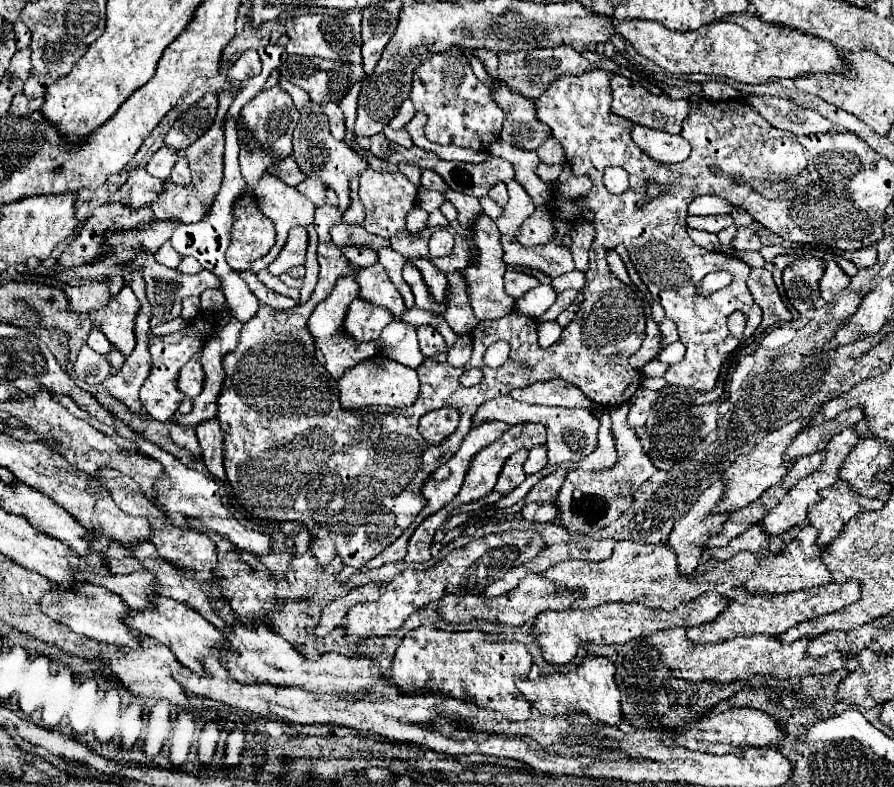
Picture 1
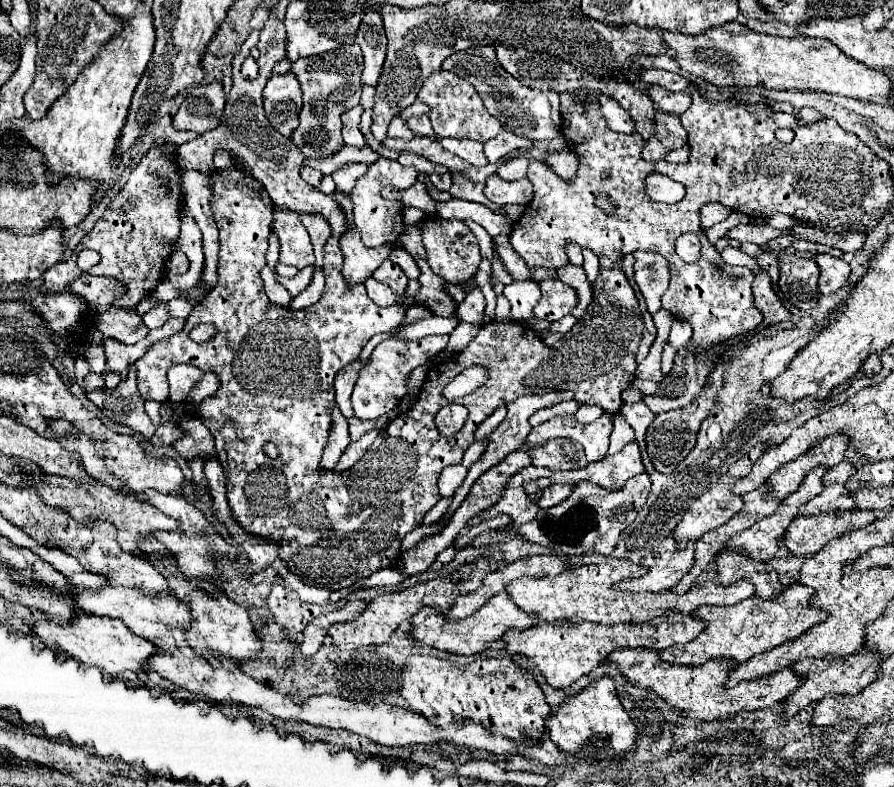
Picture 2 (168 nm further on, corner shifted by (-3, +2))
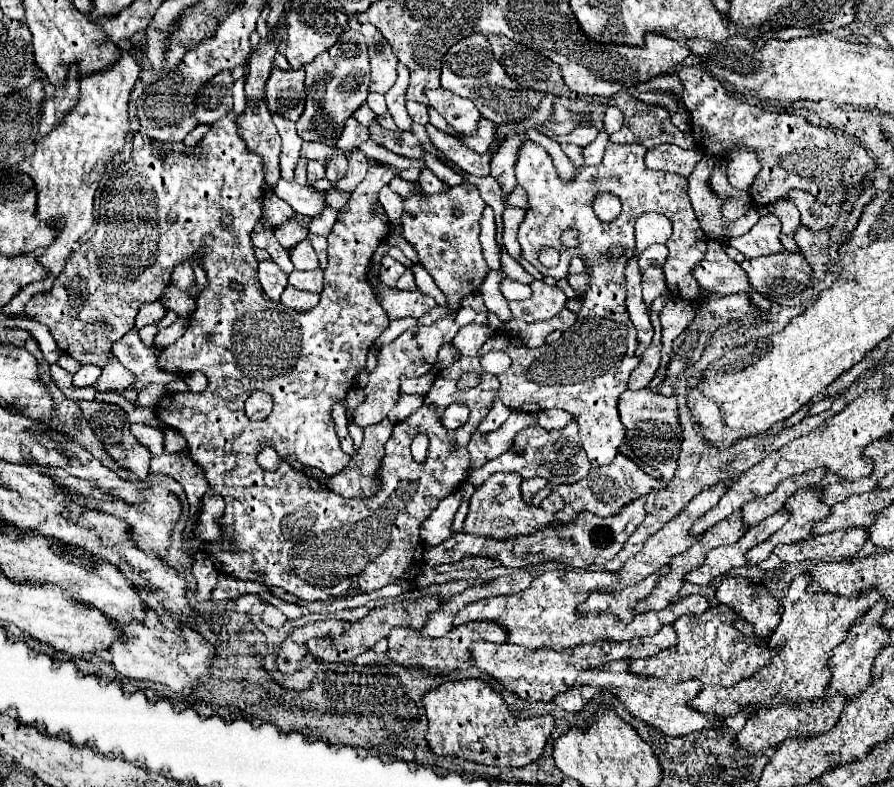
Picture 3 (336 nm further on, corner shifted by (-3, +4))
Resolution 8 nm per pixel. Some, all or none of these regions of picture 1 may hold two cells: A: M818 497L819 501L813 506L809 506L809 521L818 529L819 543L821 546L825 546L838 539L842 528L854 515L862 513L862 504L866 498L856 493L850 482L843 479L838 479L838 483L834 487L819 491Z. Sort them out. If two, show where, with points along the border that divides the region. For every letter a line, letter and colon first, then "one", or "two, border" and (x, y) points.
A: one

